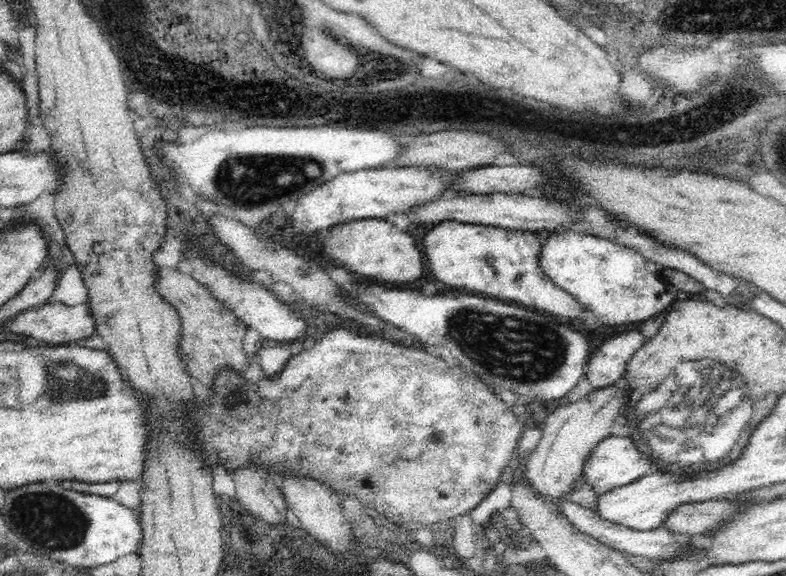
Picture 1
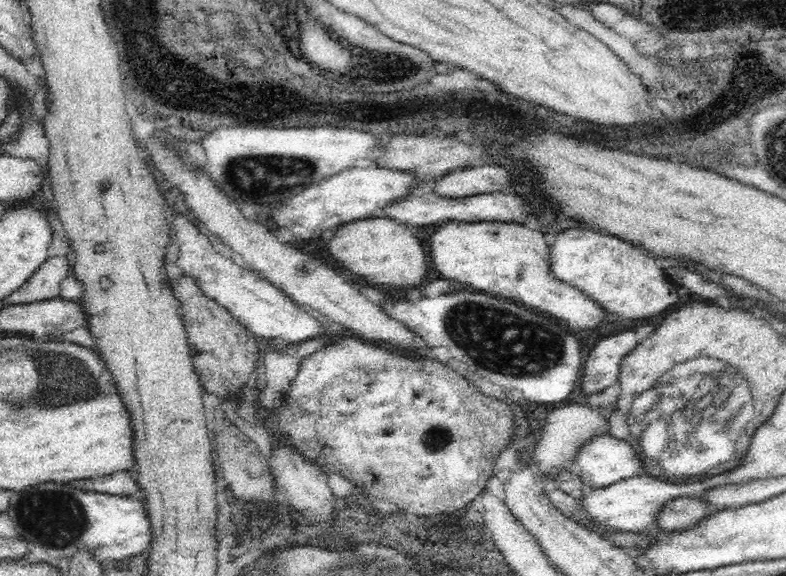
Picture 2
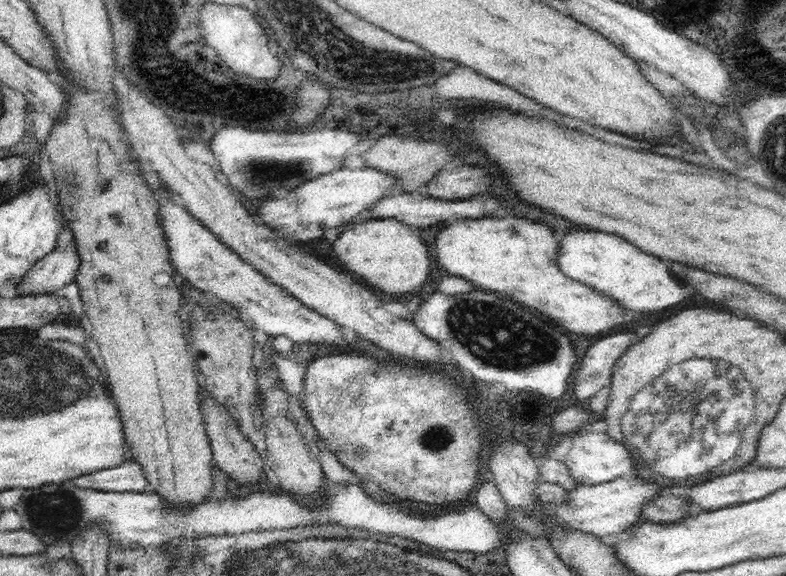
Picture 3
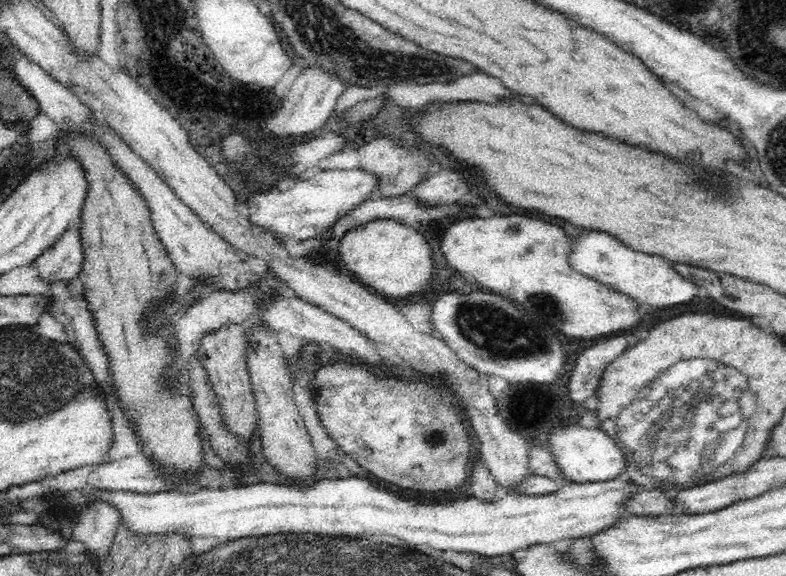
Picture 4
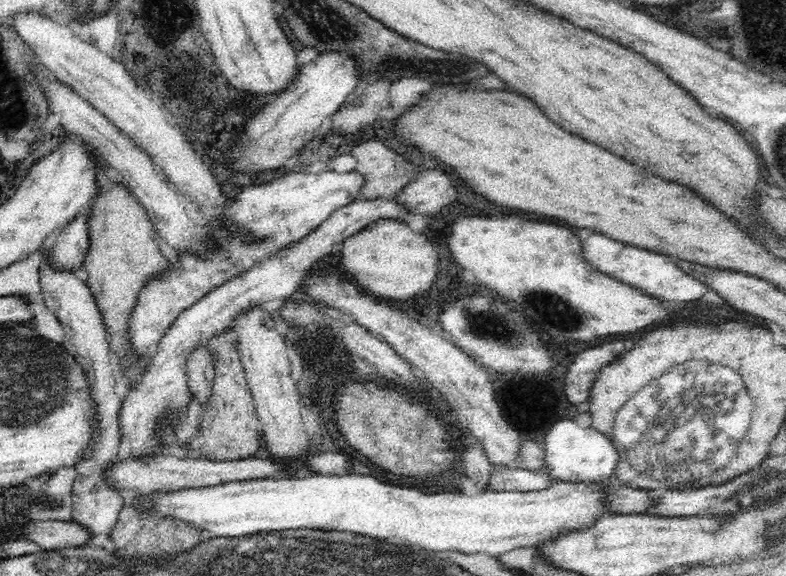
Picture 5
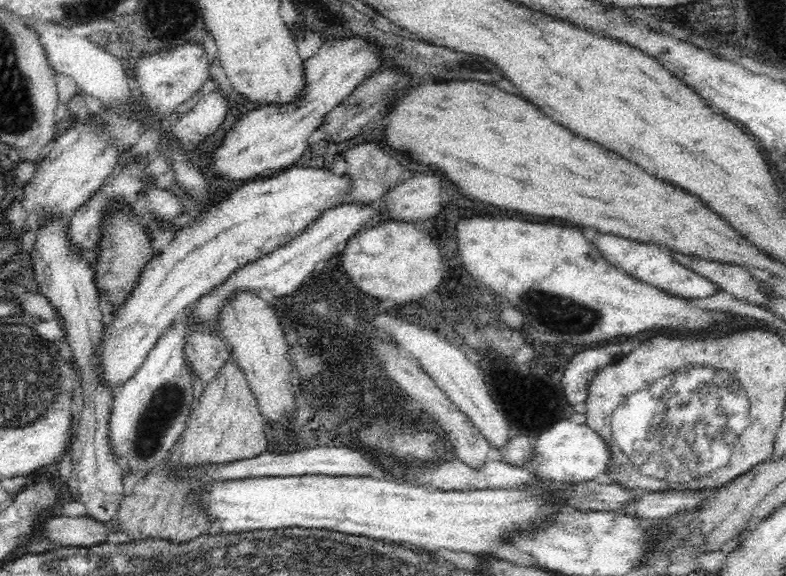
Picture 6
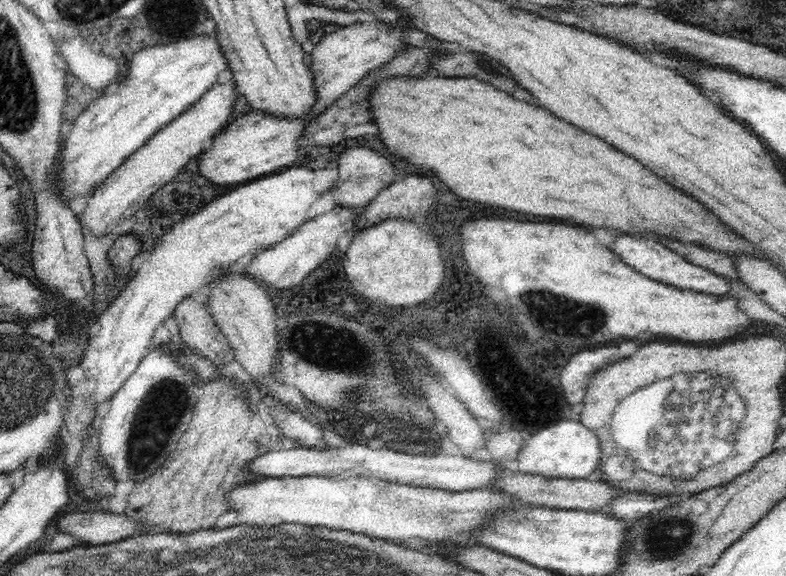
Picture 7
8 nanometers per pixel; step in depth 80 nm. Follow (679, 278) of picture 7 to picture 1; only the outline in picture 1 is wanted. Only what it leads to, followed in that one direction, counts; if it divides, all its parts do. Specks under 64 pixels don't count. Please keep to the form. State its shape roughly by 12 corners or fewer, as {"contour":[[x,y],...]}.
{"contour":[[576,230],[540,267],[604,326],[647,321],[679,291],[637,250]]}

